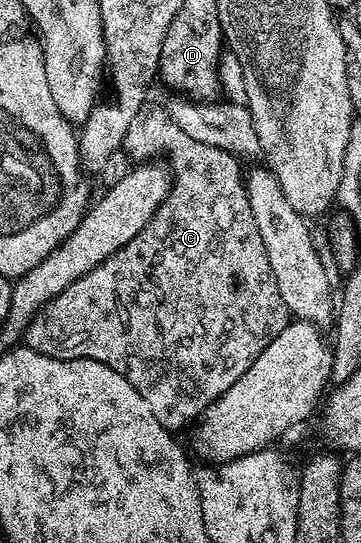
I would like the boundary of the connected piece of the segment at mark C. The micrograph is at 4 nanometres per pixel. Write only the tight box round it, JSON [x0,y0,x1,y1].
[22,101,289,433]

